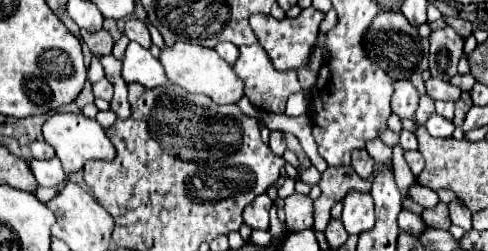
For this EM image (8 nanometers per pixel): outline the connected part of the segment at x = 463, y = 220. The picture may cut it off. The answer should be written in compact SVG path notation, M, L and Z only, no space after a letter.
M451 202L449 212L454 225L461 226L467 232L472 229L472 213L461 202Z

